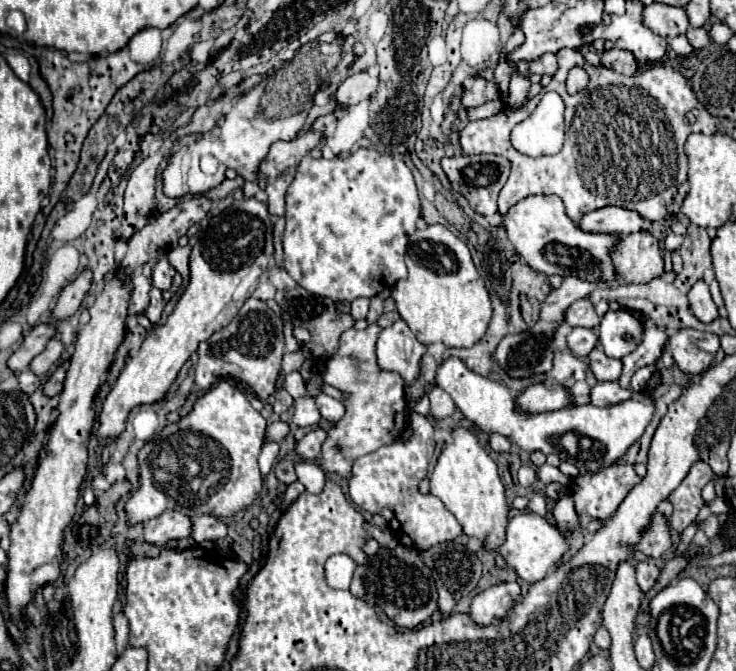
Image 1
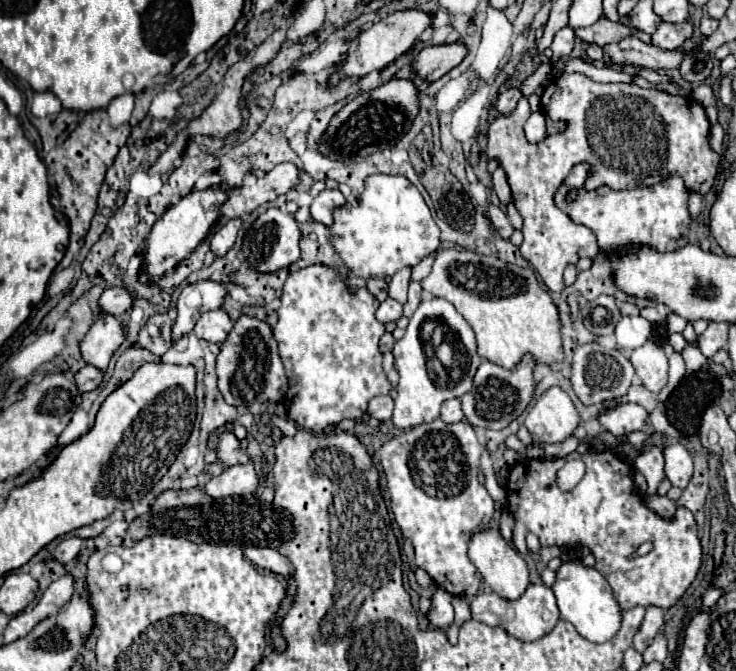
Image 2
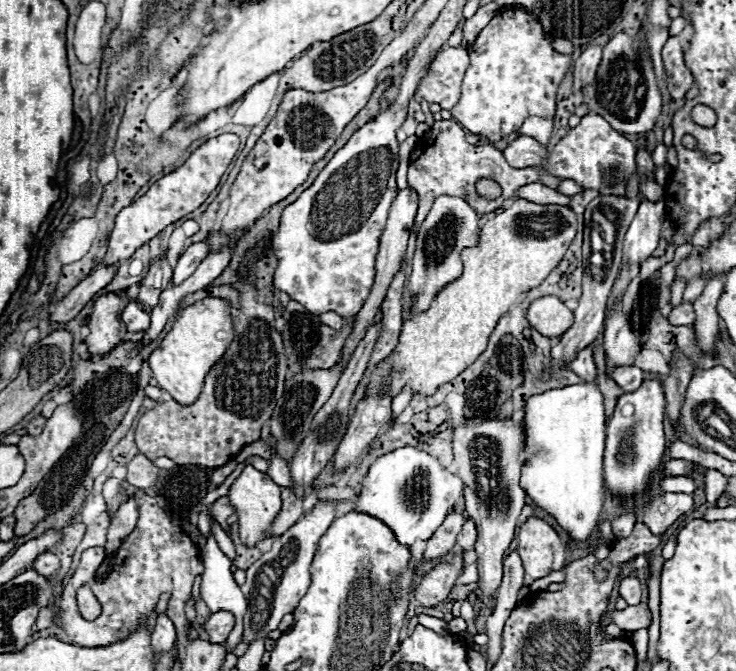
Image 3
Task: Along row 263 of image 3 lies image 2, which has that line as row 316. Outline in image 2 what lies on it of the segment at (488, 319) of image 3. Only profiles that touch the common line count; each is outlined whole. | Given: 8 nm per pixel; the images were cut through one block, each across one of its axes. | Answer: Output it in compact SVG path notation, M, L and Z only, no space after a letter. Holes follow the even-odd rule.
M446 248L436 256L430 276L422 280L422 288L454 304L472 326L482 358L502 368L514 368L526 354L534 358L536 366L550 366L564 360L558 308L548 290L540 286L534 270L470 250Z

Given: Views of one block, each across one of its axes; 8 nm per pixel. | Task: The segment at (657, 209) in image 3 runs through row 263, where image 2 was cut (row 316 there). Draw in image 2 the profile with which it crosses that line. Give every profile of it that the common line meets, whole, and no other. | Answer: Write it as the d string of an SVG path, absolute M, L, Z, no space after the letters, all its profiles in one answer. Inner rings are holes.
M622 316L616 326L616 344L624 350L642 346L652 336L652 324L642 316Z

